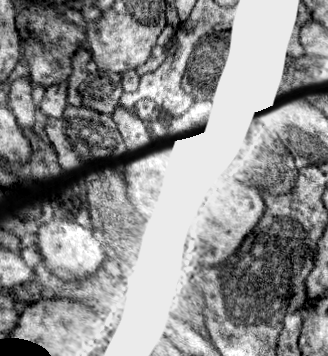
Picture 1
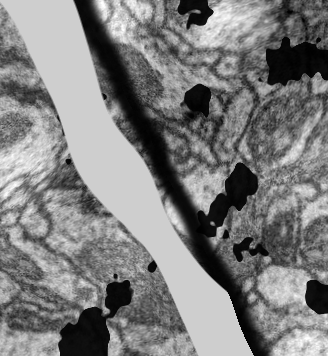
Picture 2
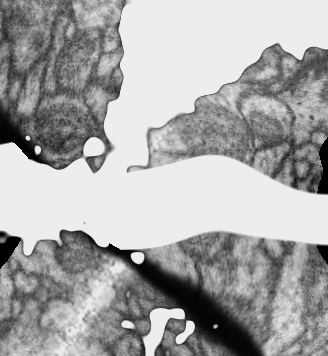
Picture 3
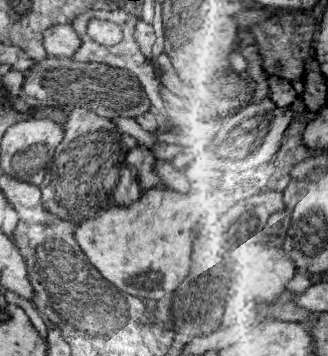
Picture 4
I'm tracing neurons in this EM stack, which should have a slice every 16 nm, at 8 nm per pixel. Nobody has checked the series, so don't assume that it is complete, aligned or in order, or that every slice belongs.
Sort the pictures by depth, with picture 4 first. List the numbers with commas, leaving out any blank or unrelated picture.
4, 3, 1, 2

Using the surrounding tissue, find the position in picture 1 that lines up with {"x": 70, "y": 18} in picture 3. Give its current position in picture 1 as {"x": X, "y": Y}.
{"x": 90, "y": 55}

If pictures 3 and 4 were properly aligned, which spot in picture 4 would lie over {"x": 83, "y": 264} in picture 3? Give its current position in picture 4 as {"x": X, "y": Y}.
{"x": 298, "y": 246}

